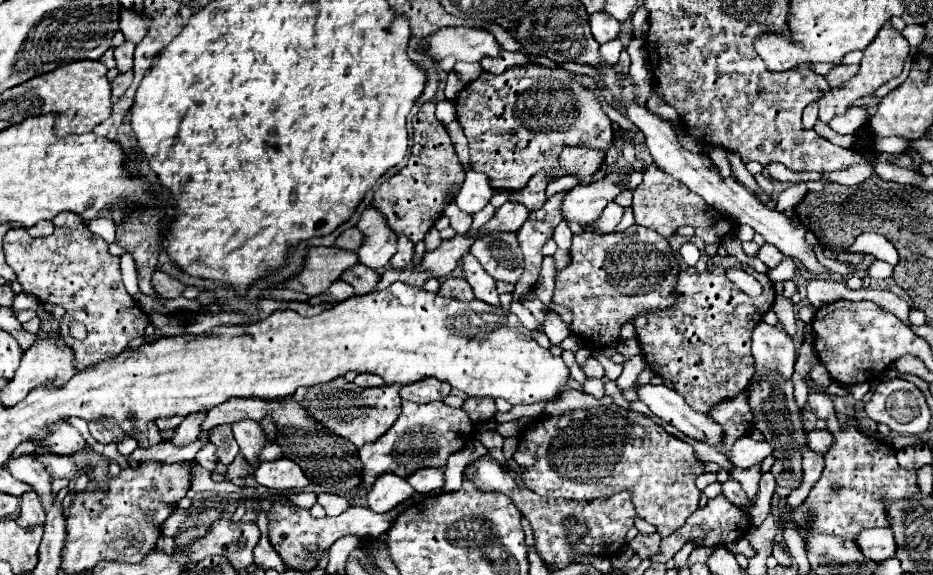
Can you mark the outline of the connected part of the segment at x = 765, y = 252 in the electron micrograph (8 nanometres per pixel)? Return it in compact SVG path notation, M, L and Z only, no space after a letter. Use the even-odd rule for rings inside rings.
M765 244L765 246L761 246L761 250L759 250L759 260L761 260L763 264L767 264L767 268L775 268L783 258L785 258L785 256L783 256L773 244Z

